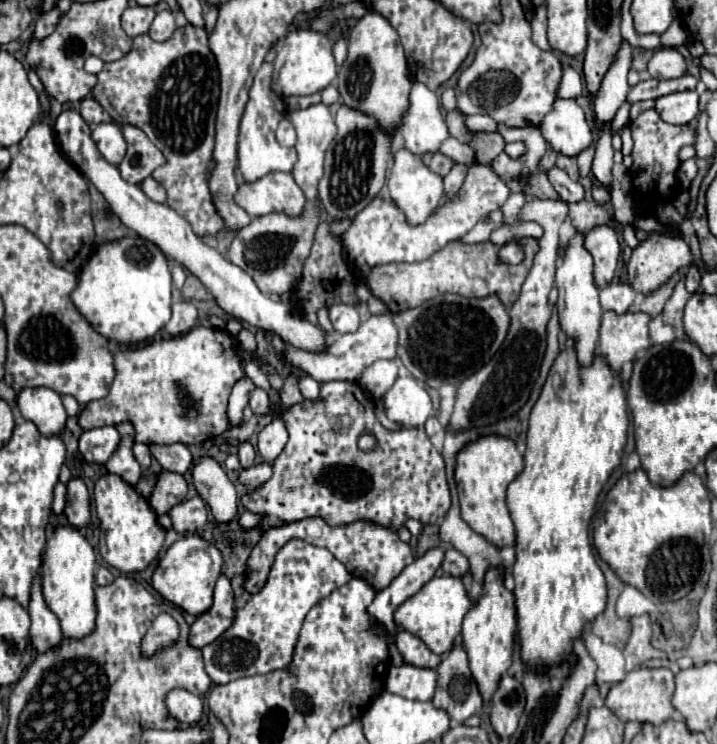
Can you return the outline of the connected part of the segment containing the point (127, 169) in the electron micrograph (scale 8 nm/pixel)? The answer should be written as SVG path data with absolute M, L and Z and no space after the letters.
M124 124L124 136L128 142L128 152L120 162L118 170L126 182L140 184L166 160L162 152L148 140L148 136L140 128Z

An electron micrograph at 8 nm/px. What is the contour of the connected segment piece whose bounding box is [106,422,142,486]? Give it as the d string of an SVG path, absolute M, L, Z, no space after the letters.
M124 422L116 426L121 440L116 451L106 462L108 472L122 476L128 484L136 484L142 476L142 468L138 460L132 456L132 444L134 444L134 428L131 423Z

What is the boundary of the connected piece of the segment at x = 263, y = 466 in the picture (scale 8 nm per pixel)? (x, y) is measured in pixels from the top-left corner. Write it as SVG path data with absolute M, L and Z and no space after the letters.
M260 462L260 464L254 464L252 468L244 468L244 470L240 470L238 482L244 484L244 486L248 486L248 488L256 488L256 486L264 484L270 476L272 476L272 468L270 468L270 464Z

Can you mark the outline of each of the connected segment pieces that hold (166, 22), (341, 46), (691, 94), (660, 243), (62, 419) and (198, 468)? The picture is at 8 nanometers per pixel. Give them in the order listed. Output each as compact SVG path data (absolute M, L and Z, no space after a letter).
M160 10L150 26L150 32L148 36L152 40L158 40L158 42L164 42L168 40L176 30L176 22L174 22L174 14L170 10Z
M340 36L338 40L336 40L336 44L334 44L334 58L336 58L336 66L340 66L344 60L346 60L346 48L348 48L348 44L346 44L346 36Z
M696 90L674 92L656 100L656 112L668 124L690 124L698 116Z
M652 232L632 252L632 258L628 262L628 284L632 284L632 288L636 288L636 292L640 292L640 294L654 292L656 288L660 288L660 284L666 284L680 268L684 268L692 262L694 262L694 256L684 240L670 238L660 232Z
M24 388L18 396L18 410L24 420L30 420L44 436L58 436L66 426L66 410L60 394L50 388Z
M206 456L200 458L198 464L194 464L192 478L194 478L196 492L210 506L214 518L218 522L230 522L236 516L238 496L226 472L212 458Z

